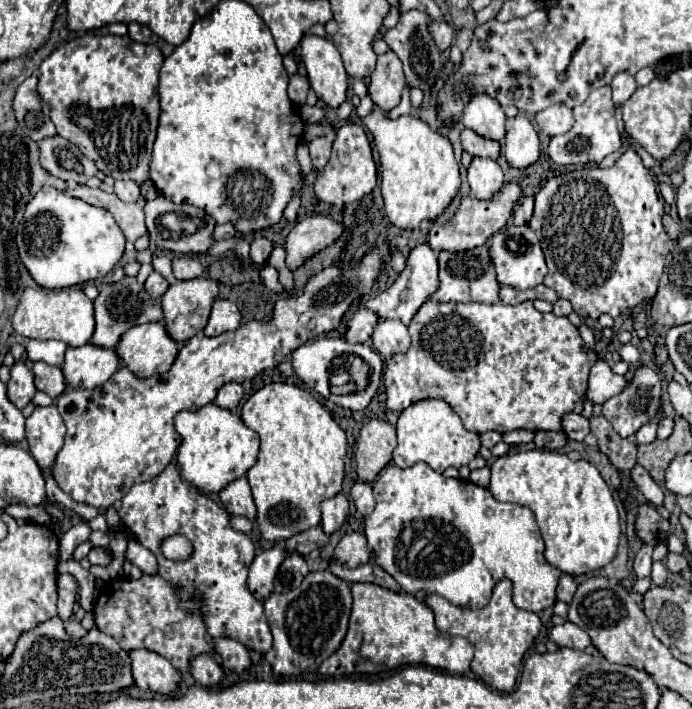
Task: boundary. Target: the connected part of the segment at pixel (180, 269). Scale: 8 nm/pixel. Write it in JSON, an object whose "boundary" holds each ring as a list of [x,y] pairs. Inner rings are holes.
{"boundary":[[[177,256],[173,258],[173,274],[177,280],[189,280],[203,276],[203,266],[193,256]]]}

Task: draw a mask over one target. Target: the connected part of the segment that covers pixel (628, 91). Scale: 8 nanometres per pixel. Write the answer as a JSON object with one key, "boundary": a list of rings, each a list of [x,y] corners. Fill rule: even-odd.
{"boundary":[[[619,72],[613,78],[611,88],[613,88],[613,102],[615,102],[615,106],[623,106],[631,98],[631,94],[635,92],[637,84],[635,84],[633,76],[629,76],[627,72]]]}

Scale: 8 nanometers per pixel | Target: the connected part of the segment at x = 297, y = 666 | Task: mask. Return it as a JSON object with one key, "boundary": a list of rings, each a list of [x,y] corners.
{"boundary":[[[329,570],[309,572],[299,588],[285,594],[271,594],[265,600],[265,616],[273,634],[273,648],[265,656],[275,676],[299,676],[317,672],[323,660],[335,654],[345,640],[351,614],[349,584],[333,576]]]}

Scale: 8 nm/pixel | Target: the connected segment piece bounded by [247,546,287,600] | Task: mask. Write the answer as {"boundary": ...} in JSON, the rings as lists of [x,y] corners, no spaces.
{"boundary":[[[273,546],[273,548],[261,552],[253,560],[253,564],[249,568],[247,584],[249,584],[249,590],[257,596],[257,600],[265,600],[271,594],[275,574],[285,558],[287,558],[287,548]]]}

